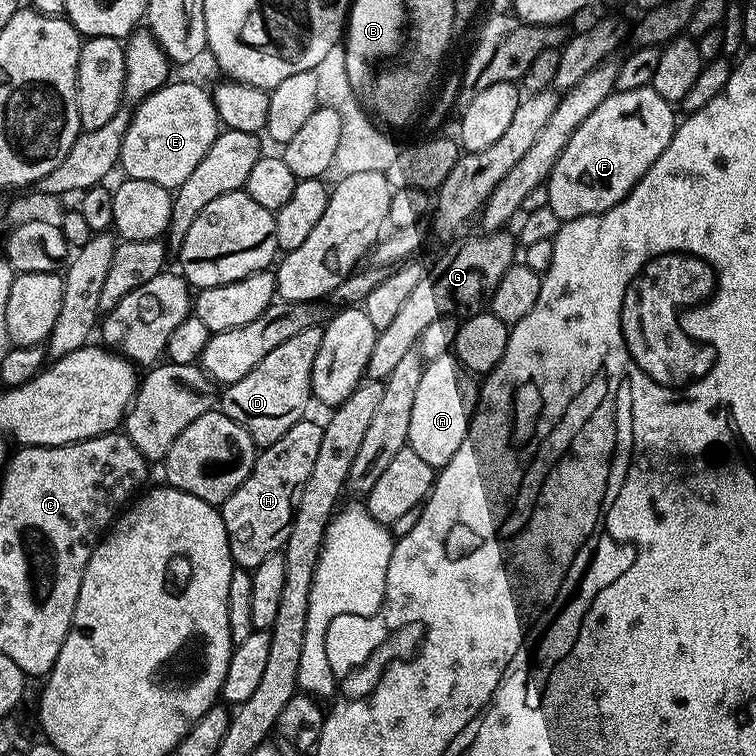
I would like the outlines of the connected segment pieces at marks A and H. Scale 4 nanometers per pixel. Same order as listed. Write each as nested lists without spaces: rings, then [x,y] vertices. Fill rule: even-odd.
[[[449,354],[425,363],[422,382],[418,382],[414,406],[410,409],[410,434],[407,447],[412,448],[414,454],[419,454],[433,470],[445,468],[450,458],[454,458],[454,453],[461,448],[462,442],[468,438],[468,427],[472,421],[472,414],[476,411],[478,399],[478,384],[477,381],[472,380],[475,380],[473,373],[469,372],[455,355]]]
[[[311,418],[299,420],[278,442],[267,445],[257,455],[256,464],[250,470],[246,482],[226,498],[226,502],[220,508],[220,516],[226,526],[228,535],[228,545],[232,555],[232,563],[237,568],[247,568],[249,570],[256,568],[270,554],[281,551],[290,534],[292,519],[298,506],[298,498],[302,498],[302,486],[306,486],[306,478],[310,478],[310,469],[314,467],[314,461],[318,459],[318,449],[322,443],[322,434],[324,433],[323,423],[315,424]]]

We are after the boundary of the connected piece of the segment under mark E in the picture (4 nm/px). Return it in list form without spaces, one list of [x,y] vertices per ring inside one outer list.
[[[169,82],[154,94],[147,96],[141,104],[135,105],[128,122],[128,129],[122,138],[119,167],[122,172],[124,168],[123,175],[129,180],[158,182],[158,186],[163,188],[178,189],[182,186],[182,182],[186,182],[186,178],[190,178],[198,162],[202,162],[206,150],[210,150],[214,138],[221,130],[222,125],[207,87],[204,89],[196,84]]]

